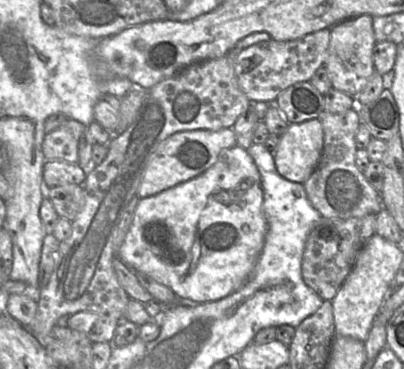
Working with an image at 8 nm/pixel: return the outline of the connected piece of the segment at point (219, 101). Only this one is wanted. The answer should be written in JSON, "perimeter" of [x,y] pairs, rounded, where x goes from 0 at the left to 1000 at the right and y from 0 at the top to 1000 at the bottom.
{"perimeter":[[[584,125],[577,130],[577,136],[557,149],[550,157],[540,160],[525,160],[502,165],[495,171],[475,173],[458,187],[441,195],[436,203],[406,214],[389,225],[386,230],[376,233],[369,241],[361,241],[364,249],[356,257],[356,266],[351,271],[351,282],[329,322],[329,328],[322,333],[322,339],[314,344],[314,350],[302,358],[295,366],[277,369],[277,377],[272,377],[270,388],[262,393],[267,398],[267,415],[257,434],[233,453],[223,453],[213,463],[213,477],[205,493],[205,553],[188,580],[186,591],[176,599],[176,631],[173,637],[146,661],[146,680],[144,680],[144,702],[141,702],[141,721],[136,724],[119,767],[114,775],[97,780],[97,808],[92,816],[92,846],[87,851],[87,859],[77,875],[77,881],[69,889],[77,902],[84,908],[84,913],[94,921],[94,927],[101,935],[111,935],[111,913],[124,902],[129,889],[141,881],[146,886],[161,886],[166,883],[166,864],[171,856],[183,854],[191,846],[198,843],[218,843],[230,846],[240,851],[257,851],[267,854],[272,859],[282,859],[285,864],[300,864],[309,859],[309,840],[314,832],[314,824],[322,813],[322,805],[317,797],[307,789],[307,783],[300,778],[300,772],[292,767],[287,743],[282,737],[282,726],[277,718],[280,707],[280,656],[282,645],[287,640],[287,618],[292,612],[292,604],[302,588],[302,580],[307,569],[312,566],[317,550],[322,547],[324,537],[334,528],[339,528],[339,515],[344,509],[351,472],[356,466],[356,458],[364,447],[364,439],[376,420],[376,415],[389,401],[391,390],[416,374],[421,366],[443,358],[443,355],[475,355],[475,352],[522,352],[522,355],[537,355],[554,347],[572,347],[584,325],[592,320],[592,314],[609,304],[609,298],[616,293],[621,274],[604,257],[604,252],[594,244],[587,217],[579,198],[579,165],[584,152],[594,136],[587,136]]]}

